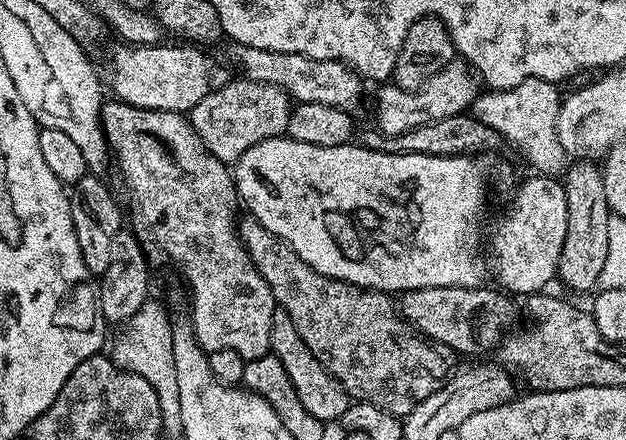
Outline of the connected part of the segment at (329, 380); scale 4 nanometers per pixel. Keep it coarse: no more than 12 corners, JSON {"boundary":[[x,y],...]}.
{"boundary":[[273,311],[271,353],[313,419],[338,422],[353,403],[305,347],[293,319]]}

